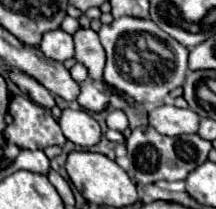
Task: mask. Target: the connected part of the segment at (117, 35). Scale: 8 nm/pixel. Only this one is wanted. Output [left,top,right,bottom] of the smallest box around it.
[100,16,188,106]

